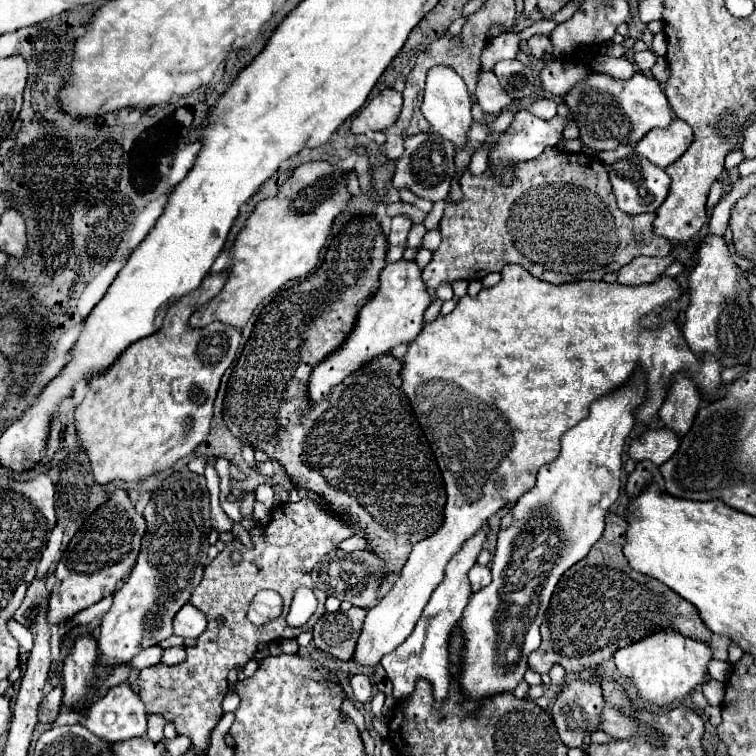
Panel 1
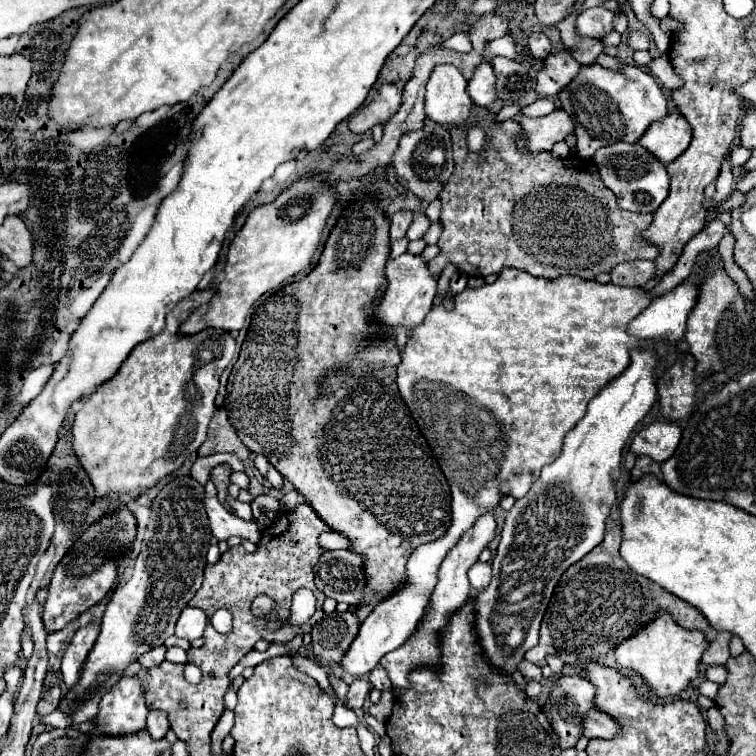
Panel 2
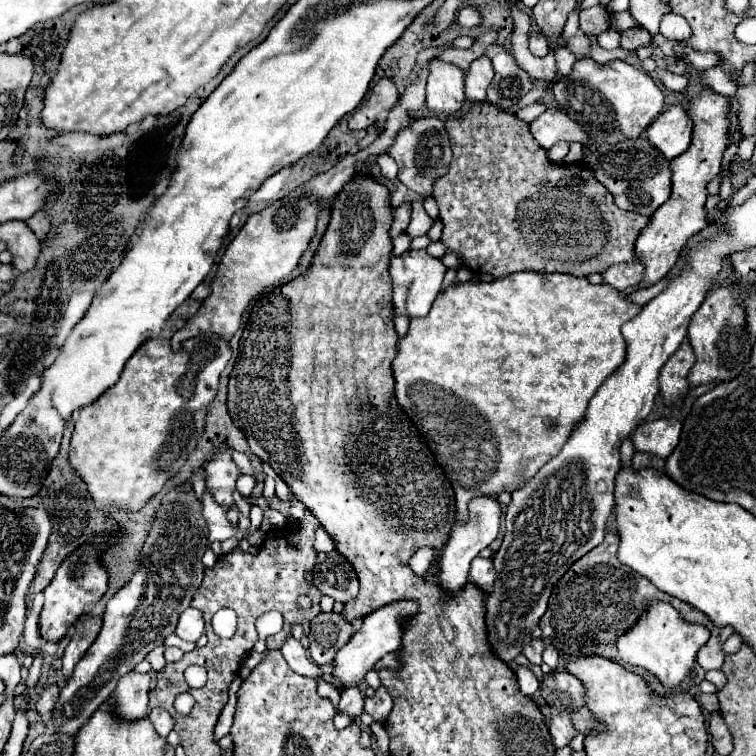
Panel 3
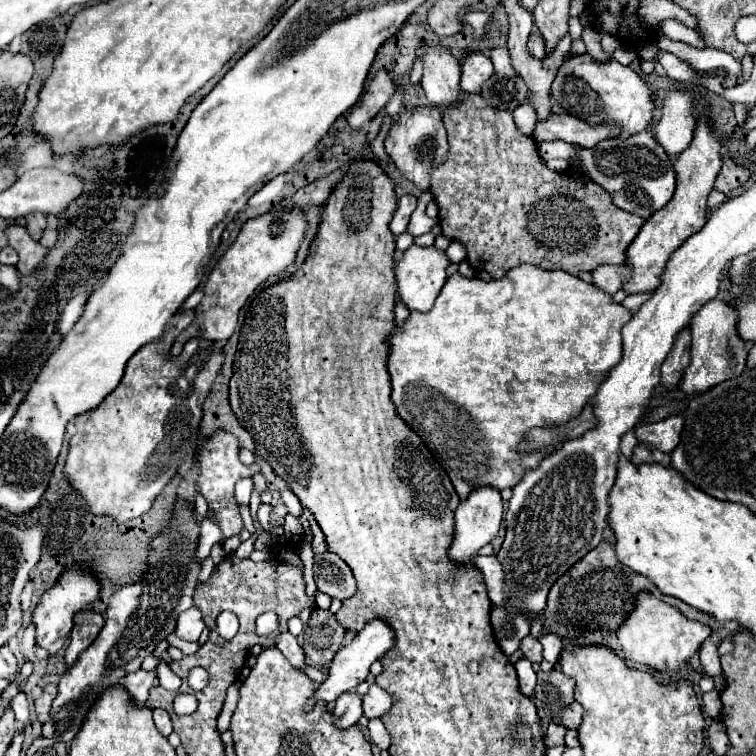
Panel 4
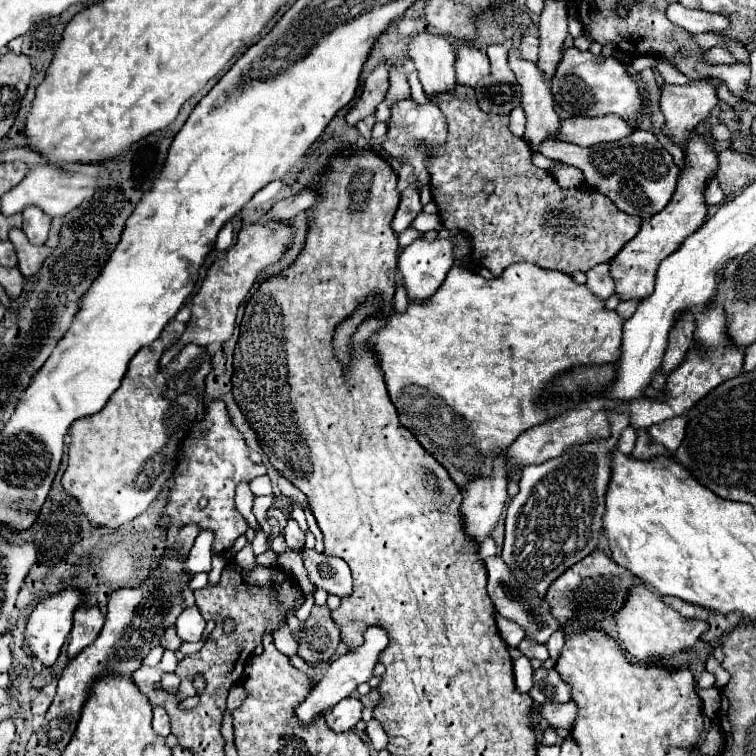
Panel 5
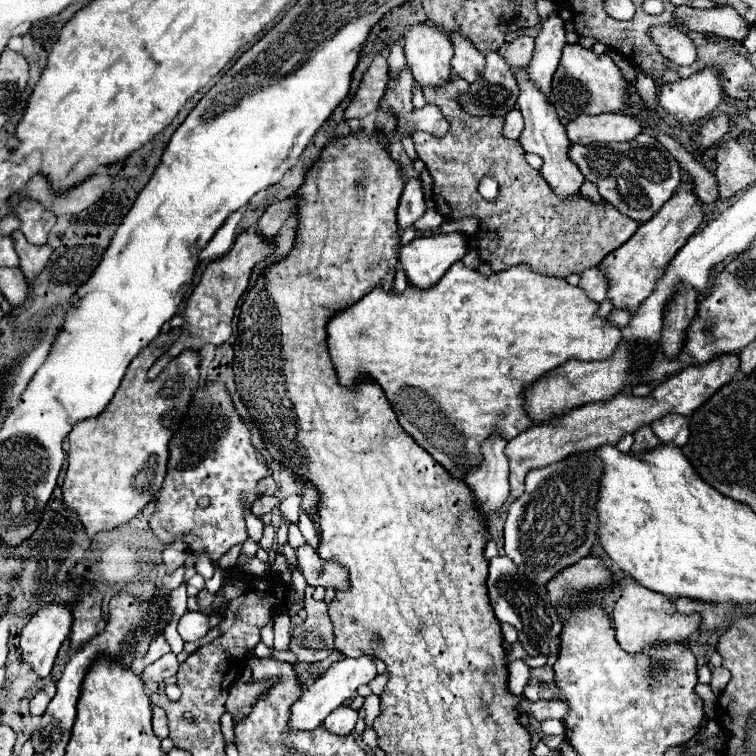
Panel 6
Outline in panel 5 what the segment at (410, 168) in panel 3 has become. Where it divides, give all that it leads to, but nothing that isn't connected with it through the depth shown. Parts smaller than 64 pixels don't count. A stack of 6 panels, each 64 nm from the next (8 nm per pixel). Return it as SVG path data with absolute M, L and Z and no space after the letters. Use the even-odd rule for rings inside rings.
M402 100L392 108L392 118L388 122L388 134L382 142L384 152L388 152L392 158L396 158L402 164L412 164L414 176L420 186L430 184L428 166L426 160L436 154L436 150L446 142L446 118L440 112L440 108L434 102L416 104L414 100Z

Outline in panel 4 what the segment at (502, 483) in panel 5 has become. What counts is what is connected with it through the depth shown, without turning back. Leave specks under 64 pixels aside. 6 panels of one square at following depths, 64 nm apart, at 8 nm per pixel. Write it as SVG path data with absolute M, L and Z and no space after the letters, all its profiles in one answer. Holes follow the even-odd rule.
M478 488L474 490L464 504L456 510L456 524L454 524L454 540L448 548L448 556L454 564L466 566L474 554L486 544L494 540L494 536L500 530L500 518L504 516L504 504L500 498L500 492L496 488Z

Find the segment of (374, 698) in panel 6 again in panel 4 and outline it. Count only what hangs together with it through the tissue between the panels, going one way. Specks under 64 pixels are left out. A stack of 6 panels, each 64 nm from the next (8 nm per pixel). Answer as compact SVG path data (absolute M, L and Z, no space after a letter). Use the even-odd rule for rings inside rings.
M378 718L370 720L368 730L370 730L370 738L372 738L372 742L374 742L380 750L388 750L388 748L390 748L390 736L388 736L388 730L384 728L382 720L378 720Z

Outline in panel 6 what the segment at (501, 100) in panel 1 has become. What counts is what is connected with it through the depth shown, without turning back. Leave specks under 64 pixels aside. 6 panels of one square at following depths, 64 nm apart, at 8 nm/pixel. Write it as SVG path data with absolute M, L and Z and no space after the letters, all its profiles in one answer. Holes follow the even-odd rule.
M452 32L450 38L454 44L454 58L450 64L452 72L472 84L476 78L480 78L480 72L484 72L484 54L458 32Z

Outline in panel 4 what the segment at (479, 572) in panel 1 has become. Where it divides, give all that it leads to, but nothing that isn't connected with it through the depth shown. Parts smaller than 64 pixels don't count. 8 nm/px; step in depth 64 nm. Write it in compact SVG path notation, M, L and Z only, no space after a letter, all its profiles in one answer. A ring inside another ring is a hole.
M474 556L472 558L474 568L482 574L482 580L488 588L488 596L494 604L504 604L502 598L502 586L504 586L504 572L500 562L496 560L496 556Z

